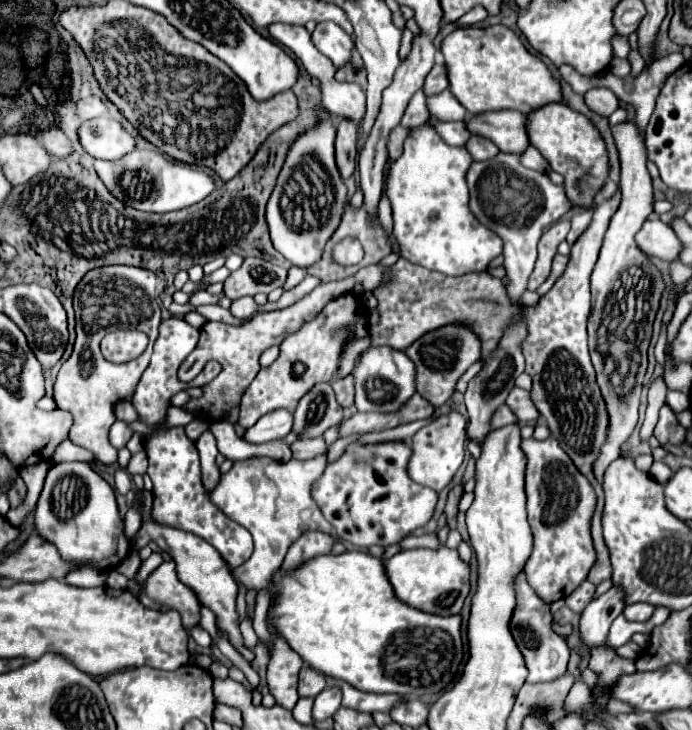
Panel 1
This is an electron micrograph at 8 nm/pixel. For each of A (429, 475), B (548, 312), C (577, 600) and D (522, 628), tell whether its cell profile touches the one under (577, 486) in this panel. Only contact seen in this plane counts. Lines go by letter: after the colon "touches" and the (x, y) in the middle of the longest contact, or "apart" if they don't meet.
A: apart
B: touches (574, 463)
C: touches (575, 589)
D: touches (533, 588)

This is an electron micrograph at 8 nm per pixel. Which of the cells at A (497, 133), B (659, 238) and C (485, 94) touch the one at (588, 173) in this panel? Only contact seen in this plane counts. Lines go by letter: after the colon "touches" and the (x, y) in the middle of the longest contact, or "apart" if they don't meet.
A: touches (527, 130)
B: apart
C: touches (545, 105)

